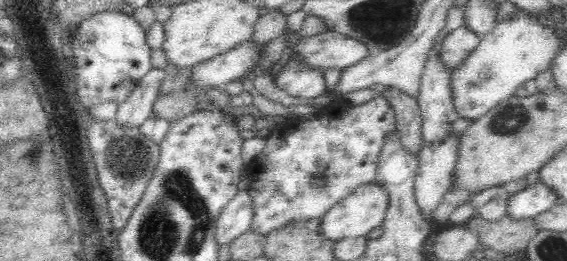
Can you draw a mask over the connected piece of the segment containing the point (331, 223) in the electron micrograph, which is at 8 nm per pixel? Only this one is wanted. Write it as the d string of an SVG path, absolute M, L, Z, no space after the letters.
M377 178L361 184L353 193L346 195L323 216L321 230L325 236L337 241L344 237L365 236L375 227L381 227L389 209L389 190L377 182Z

